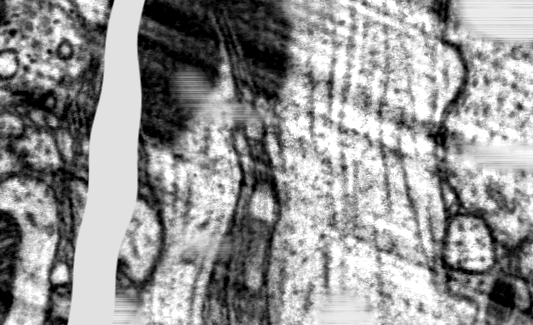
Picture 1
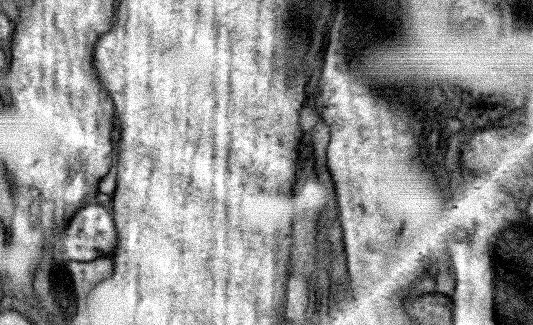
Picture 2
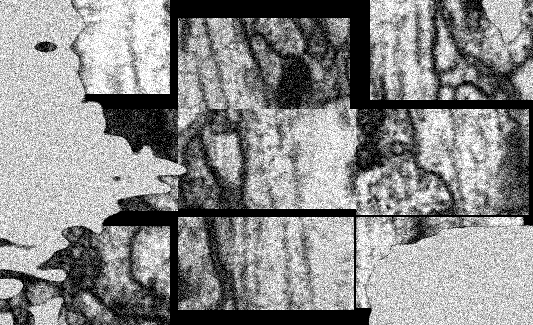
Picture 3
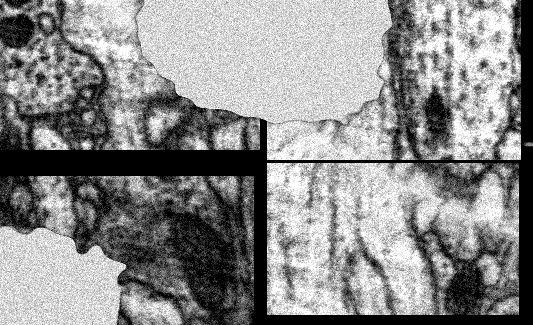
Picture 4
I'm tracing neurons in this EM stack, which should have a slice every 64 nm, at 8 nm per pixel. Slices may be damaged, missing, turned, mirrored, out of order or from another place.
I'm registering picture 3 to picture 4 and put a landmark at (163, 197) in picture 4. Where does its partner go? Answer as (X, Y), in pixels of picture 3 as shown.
(158, 308)

